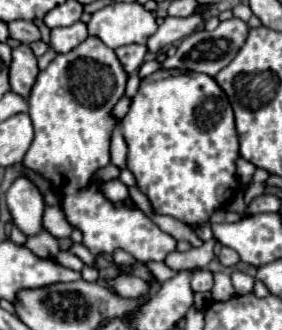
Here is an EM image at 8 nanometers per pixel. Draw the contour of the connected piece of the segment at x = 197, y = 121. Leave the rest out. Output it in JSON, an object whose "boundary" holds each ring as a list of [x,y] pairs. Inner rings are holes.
{"boundary":[[[158,69],[144,77],[138,93],[132,97],[126,117],[120,121],[120,131],[128,145],[128,169],[156,215],[170,215],[186,225],[202,225],[216,209],[226,207],[236,195],[238,179],[234,161],[238,157],[238,137],[234,113],[214,77],[186,69]]]}

